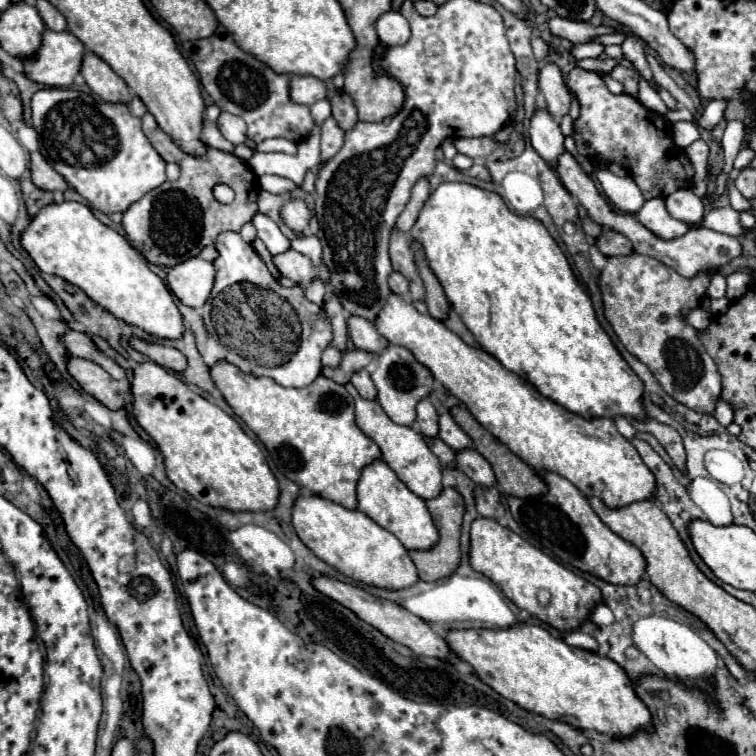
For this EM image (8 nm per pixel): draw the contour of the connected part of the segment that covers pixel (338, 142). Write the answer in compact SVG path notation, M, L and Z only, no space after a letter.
M330 117L322 125L322 139L320 139L320 165L332 159L344 145L344 131L336 125L336 121Z

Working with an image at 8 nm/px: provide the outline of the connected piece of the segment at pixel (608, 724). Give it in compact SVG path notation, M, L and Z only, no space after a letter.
M518 623L510 629L466 629L466 631L450 631L448 635L450 649L462 661L470 663L476 675L490 685L502 697L514 701L522 709L530 713L544 715L552 721L562 721L572 725L574 729L598 731L608 737L632 737L638 731L652 731L652 715L644 701L636 695L634 683L628 679L626 671L612 663L612 659L602 657L592 651L584 651L578 647L570 647L564 639L552 637L544 627Z

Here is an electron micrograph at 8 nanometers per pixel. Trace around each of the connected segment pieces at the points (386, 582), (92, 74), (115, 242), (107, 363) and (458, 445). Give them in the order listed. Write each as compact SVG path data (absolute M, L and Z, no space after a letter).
M304 493L296 499L292 525L316 557L354 581L390 591L408 589L418 581L418 571L408 555L408 549L390 531L382 529L360 511L350 511L318 495Z
M86 53L82 63L82 77L94 95L108 103L128 103L132 99L128 85L122 77L118 77L108 63L104 63L98 55Z
M74 201L64 203L52 203L40 209L40 213L30 221L26 231L22 233L22 247L28 251L28 255L34 259L34 263L40 267L40 271L58 275L64 281L80 287L92 301L96 301L100 307L104 307L110 315L116 319L126 321L128 325L140 327L148 335L154 335L158 339L182 339L186 327L184 319L172 299L172 293L166 289L164 281L148 269L148 261L130 247L130 243L116 231L112 231L108 225L100 223L92 211Z
M68 331L64 337L62 337L66 349L70 351L70 355L74 357L82 357L82 359L88 359L96 365L100 365L104 371L108 371L114 379L124 379L124 369L118 367L116 361L112 361L110 357L106 357L94 343L90 337L86 337L84 333L78 333L78 331Z
M440 415L440 435L438 437L454 451L472 449L472 439L454 423L450 415Z

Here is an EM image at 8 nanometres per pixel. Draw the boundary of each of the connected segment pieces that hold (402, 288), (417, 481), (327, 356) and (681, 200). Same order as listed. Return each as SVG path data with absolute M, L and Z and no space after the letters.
M392 273L390 275L390 289L394 293L398 293L398 295L406 295L408 293L408 281L406 281L406 277L400 275L400 273Z
M346 383L348 393L356 399L356 423L358 427L372 439L376 441L376 445L382 451L382 459L388 463L388 467L398 475L398 479L402 483L406 483L406 487L416 493L422 499L434 499L440 495L442 487L442 465L438 461L438 457L430 451L428 443L424 441L424 437L414 431L412 427L404 427L404 425L396 425L386 413L384 409L376 403L376 401L368 401L362 399L358 395L358 391L352 387L352 383Z
M328 346L322 353L321 362L323 366L336 368L339 366L343 353L338 349Z
M680 189L670 197L666 197L666 207L674 219L694 227L702 227L704 205L702 199L696 197L690 189Z

